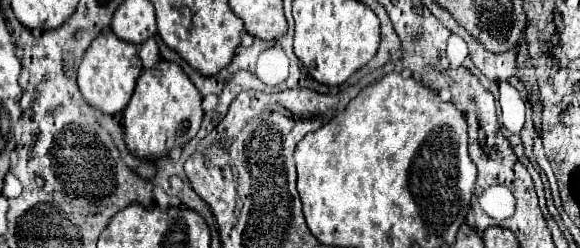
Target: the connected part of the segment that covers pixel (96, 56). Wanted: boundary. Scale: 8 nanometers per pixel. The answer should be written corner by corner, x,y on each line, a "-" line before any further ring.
108,31
96,37
92,45
86,49
82,63
78,67
78,87
80,87
84,101
88,105
94,105
96,111
104,115
116,115
128,105
134,93
134,83
138,75
142,73
142,69
144,67
140,65
138,47
118,39
112,31

